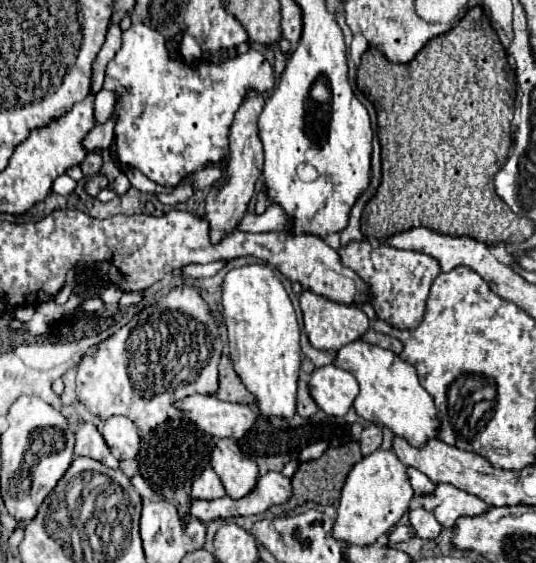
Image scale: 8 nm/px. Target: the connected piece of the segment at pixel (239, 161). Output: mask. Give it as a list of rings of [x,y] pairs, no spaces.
[[[249,91],[245,101],[241,103],[241,107],[235,113],[231,133],[229,133],[231,155],[229,155],[229,165],[227,165],[227,175],[225,175],[223,187],[211,187],[209,195],[205,199],[205,203],[207,203],[205,205],[205,217],[211,225],[213,243],[217,243],[217,239],[221,239],[221,235],[235,231],[237,223],[241,221],[241,215],[245,215],[247,205],[253,197],[255,183],[263,175],[263,147],[261,147],[259,127],[257,127],[257,119],[263,111],[263,105],[265,105],[263,95],[257,91]]]

